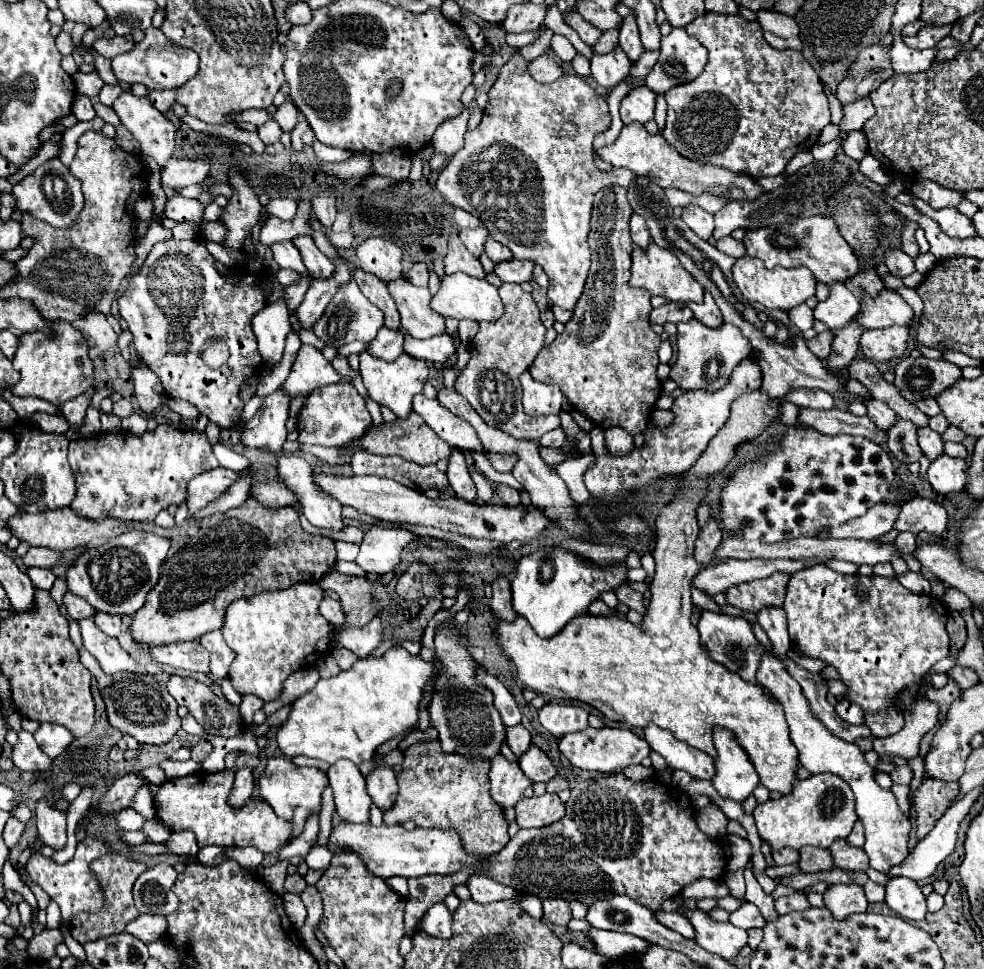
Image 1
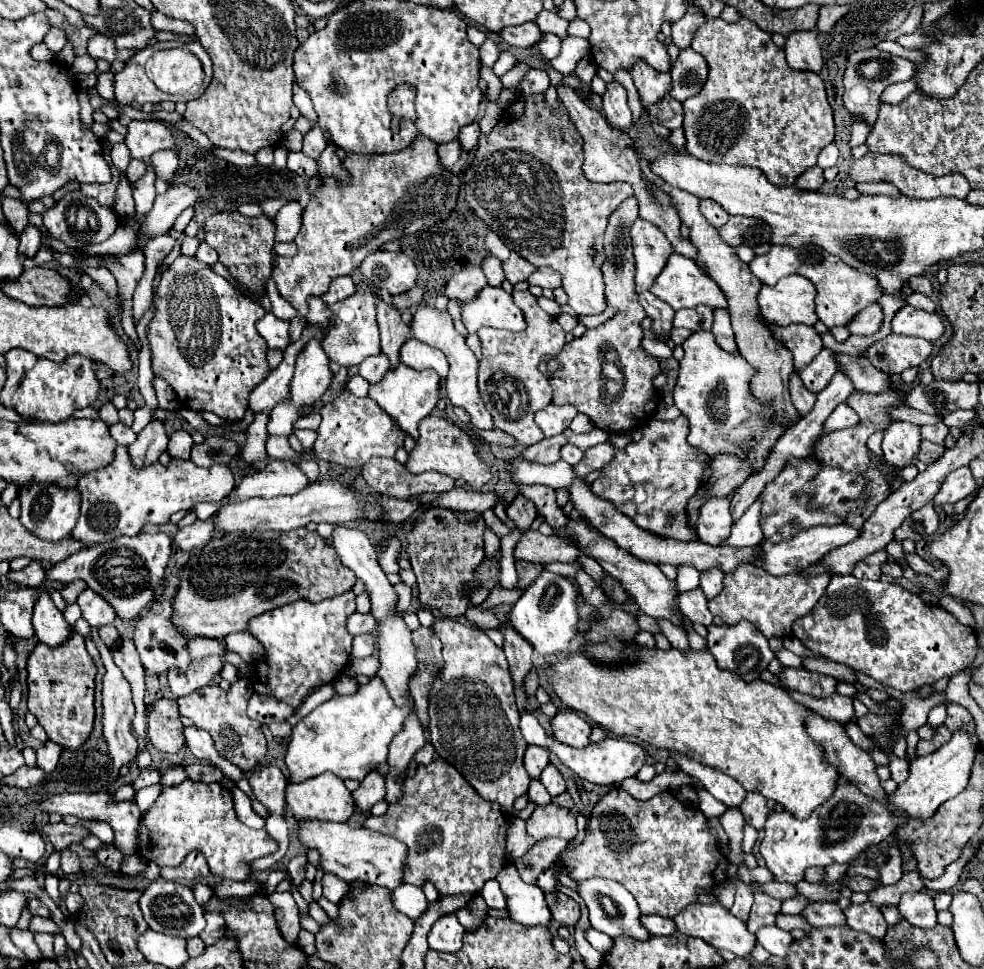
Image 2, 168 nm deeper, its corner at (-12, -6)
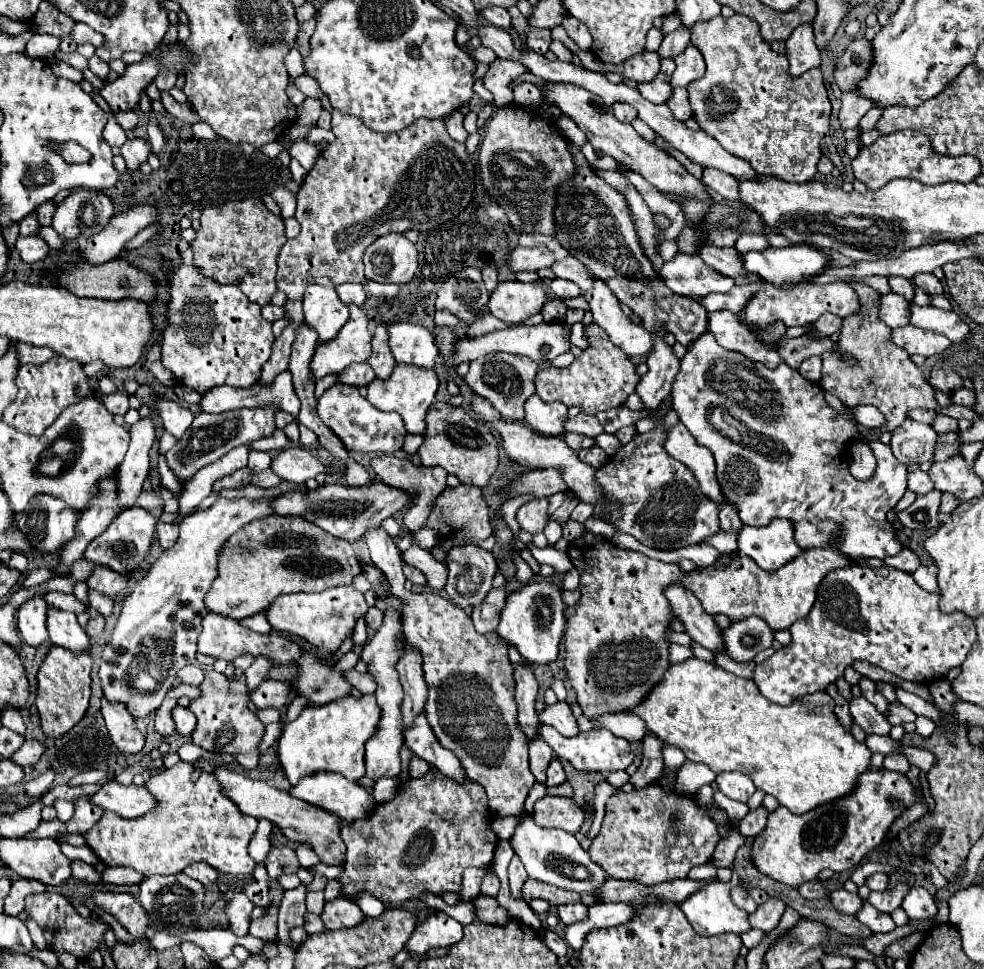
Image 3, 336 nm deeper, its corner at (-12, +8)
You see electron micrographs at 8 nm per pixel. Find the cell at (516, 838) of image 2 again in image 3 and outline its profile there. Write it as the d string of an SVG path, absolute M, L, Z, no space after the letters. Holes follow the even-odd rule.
M514 856L512 862L510 862L510 866L508 866L508 880L510 880L508 884L510 884L510 892L512 892L512 896L514 896L516 900L522 898L520 888L524 886L526 878L528 878L528 876L524 876L524 870L522 870L522 862L520 862L520 858Z

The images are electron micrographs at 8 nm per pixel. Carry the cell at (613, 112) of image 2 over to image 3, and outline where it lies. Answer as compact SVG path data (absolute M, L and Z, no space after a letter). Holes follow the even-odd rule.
M614 102L612 110L620 122L632 122L632 118L636 118L636 108L626 102Z

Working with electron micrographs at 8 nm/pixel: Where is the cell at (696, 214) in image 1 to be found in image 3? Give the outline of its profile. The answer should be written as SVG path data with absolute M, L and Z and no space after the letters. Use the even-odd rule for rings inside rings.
M706 168L704 174L702 174L702 182L716 194L720 194L724 200L738 200L738 194L736 194L736 180L726 174L726 172L720 172L716 168Z

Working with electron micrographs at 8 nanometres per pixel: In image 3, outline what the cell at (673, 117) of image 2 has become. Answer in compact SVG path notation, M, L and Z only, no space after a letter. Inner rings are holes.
M672 88L672 96L668 98L666 106L672 110L676 120L686 120L692 116L692 108L688 102L688 92L686 88Z

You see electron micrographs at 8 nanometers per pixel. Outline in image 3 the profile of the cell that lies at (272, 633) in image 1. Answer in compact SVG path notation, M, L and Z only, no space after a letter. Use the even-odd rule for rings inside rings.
M342 586L320 594L282 594L264 610L264 614L276 632L298 636L310 642L318 652L332 654L348 636L352 636L356 620L364 616L366 610L368 606L362 592L354 590L354 586Z

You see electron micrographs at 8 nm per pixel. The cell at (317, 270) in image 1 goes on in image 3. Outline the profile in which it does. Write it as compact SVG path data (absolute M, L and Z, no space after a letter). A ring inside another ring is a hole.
M354 282L338 284L338 286L336 286L336 294L340 296L340 300L342 300L344 304L356 304L356 306L362 306L364 300L366 300L364 286L362 286L362 284L354 284Z

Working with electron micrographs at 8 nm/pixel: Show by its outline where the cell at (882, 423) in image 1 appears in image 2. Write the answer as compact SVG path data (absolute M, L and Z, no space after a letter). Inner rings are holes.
M894 422L884 434L884 460L896 468L908 466L920 452L920 428L908 422Z

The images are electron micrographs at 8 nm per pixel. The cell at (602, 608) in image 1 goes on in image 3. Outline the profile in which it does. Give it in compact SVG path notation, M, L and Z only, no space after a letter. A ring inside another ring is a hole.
M576 568L568 571L563 580L563 589L568 591L575 591L580 584L580 575Z

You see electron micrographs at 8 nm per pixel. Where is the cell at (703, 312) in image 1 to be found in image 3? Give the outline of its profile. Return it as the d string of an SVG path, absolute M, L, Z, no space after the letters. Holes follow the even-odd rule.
M730 310L712 312L708 316L708 330L712 330L718 344L724 346L726 350L740 352L746 358L766 364L768 368L776 368L784 362L776 350L772 350L770 346L764 346L764 342L760 342L752 334L752 330L748 330L748 326L740 322L738 314Z

